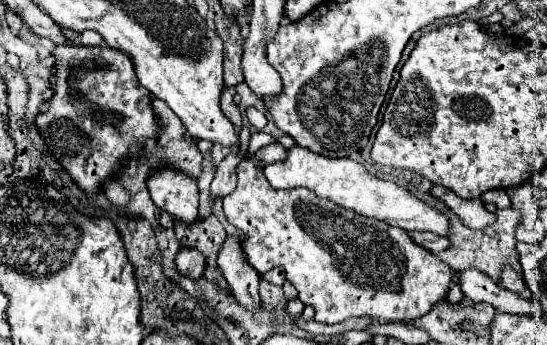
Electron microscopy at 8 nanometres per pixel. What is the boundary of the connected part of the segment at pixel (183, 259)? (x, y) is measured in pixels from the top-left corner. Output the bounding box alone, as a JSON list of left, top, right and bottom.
[176,248,206,280]

